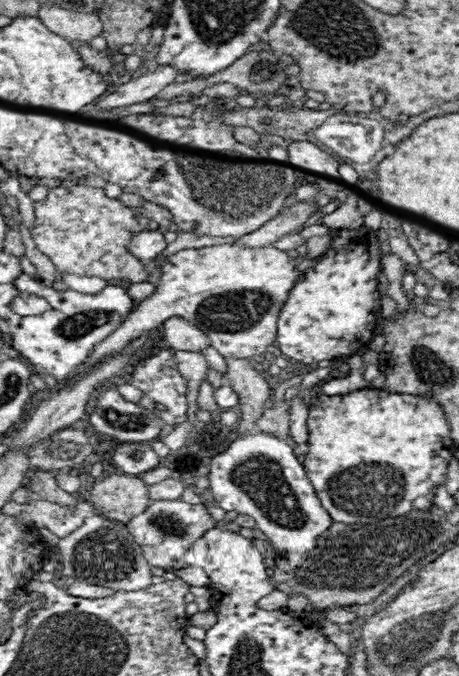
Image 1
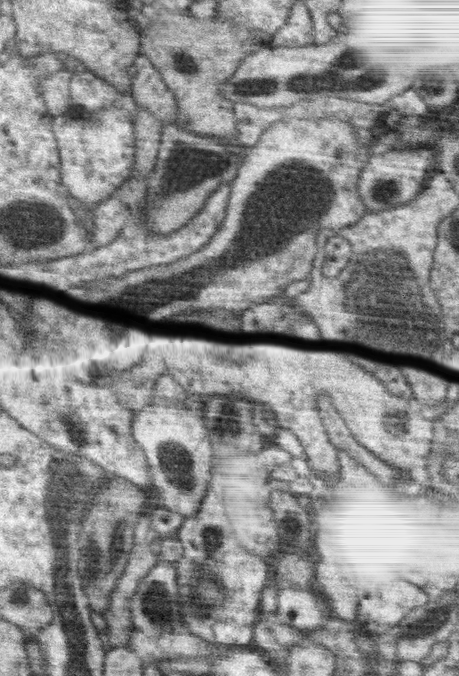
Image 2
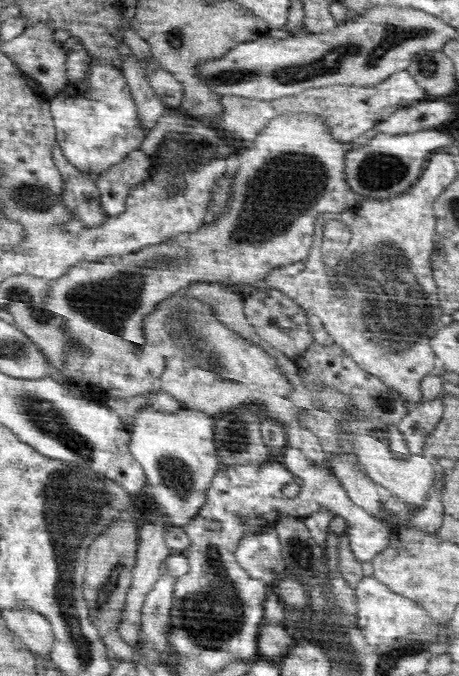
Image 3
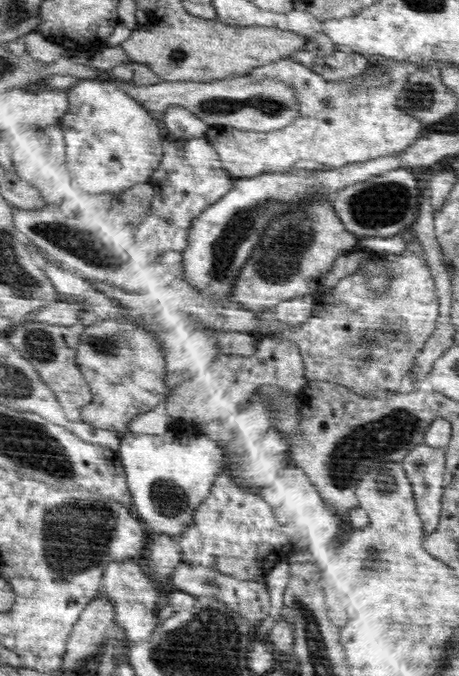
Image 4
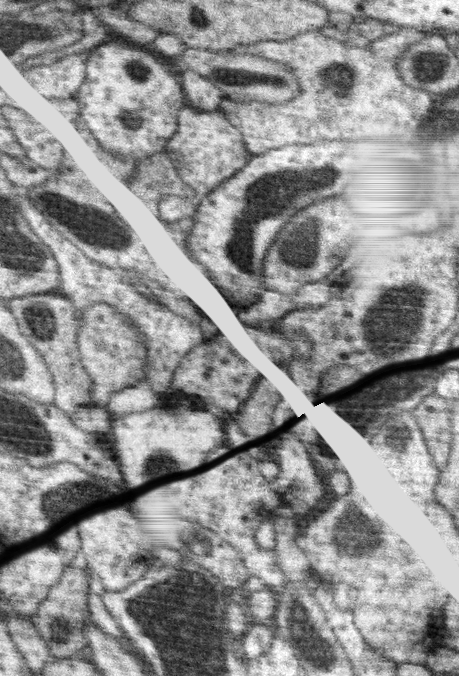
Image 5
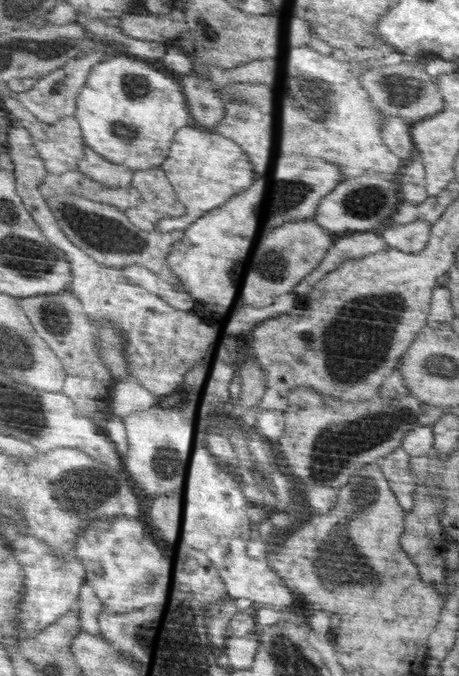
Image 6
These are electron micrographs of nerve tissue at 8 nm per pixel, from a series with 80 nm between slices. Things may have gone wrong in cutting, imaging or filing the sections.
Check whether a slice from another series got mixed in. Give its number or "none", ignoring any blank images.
1

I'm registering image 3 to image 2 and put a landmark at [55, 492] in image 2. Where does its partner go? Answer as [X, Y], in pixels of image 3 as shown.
[58, 506]

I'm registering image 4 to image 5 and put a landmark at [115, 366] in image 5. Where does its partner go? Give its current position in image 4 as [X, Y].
[124, 387]

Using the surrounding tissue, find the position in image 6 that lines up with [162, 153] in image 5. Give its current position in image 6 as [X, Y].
[158, 172]

